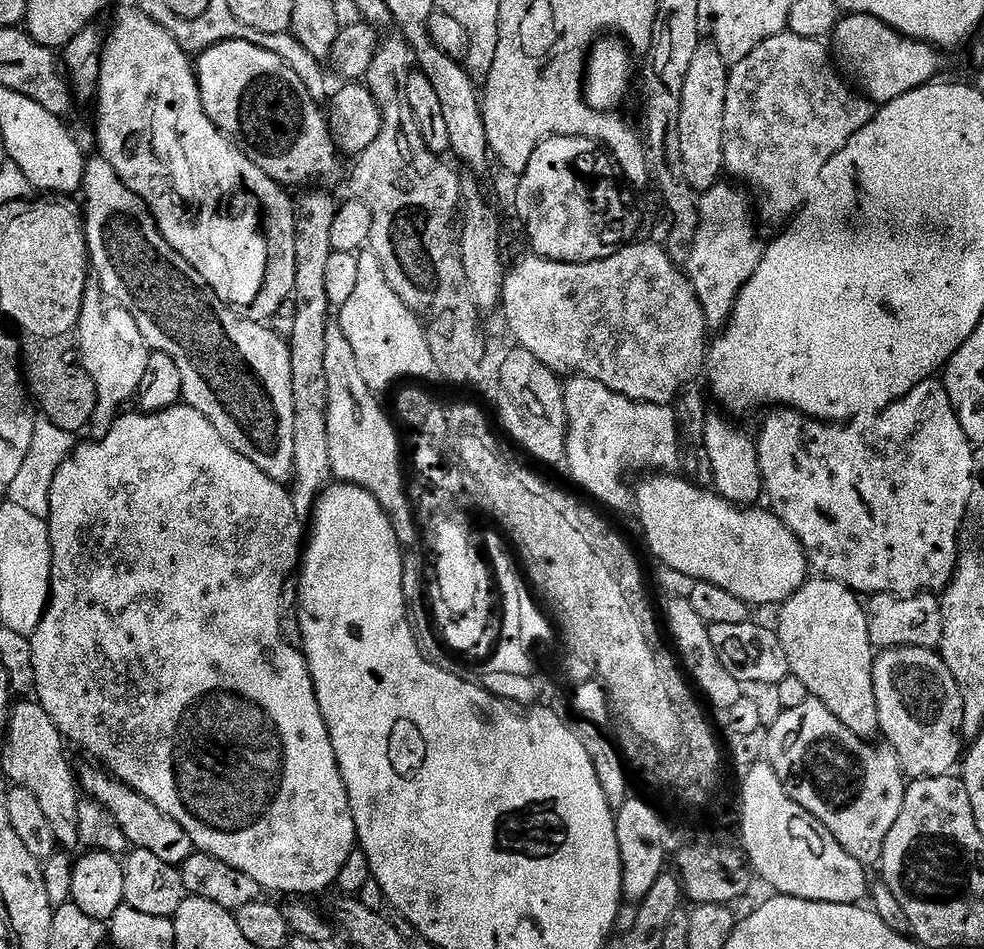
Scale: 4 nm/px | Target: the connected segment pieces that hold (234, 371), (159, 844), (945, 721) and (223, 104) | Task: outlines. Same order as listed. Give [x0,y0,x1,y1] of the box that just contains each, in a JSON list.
[[82,154,294,481],[78,766,194,866],[872,648,964,780],[194,40,346,190]]

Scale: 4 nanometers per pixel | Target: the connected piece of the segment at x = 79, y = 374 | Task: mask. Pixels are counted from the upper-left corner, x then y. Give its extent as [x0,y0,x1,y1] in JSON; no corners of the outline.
[26,335,96,434]

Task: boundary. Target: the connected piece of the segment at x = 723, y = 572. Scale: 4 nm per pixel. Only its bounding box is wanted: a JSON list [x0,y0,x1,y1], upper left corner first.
[634,474,810,606]

